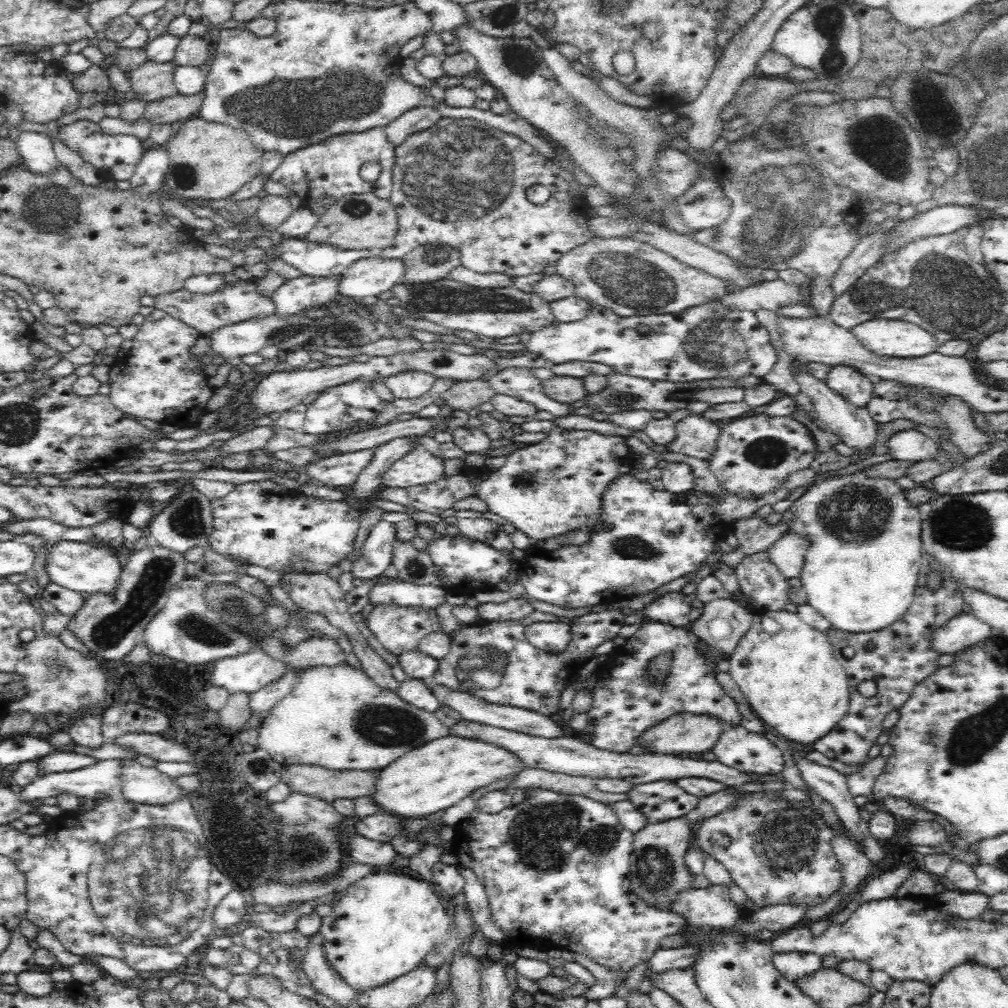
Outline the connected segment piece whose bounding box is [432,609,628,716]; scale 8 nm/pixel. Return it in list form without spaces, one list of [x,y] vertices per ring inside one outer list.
[[[618,609],[598,612],[598,614],[586,614],[579,620],[574,620],[575,627],[572,630],[569,646],[563,652],[553,654],[538,650],[532,646],[524,636],[524,630],[528,625],[535,622],[560,622],[562,618],[544,612],[534,612],[531,616],[525,616],[520,621],[489,622],[484,625],[468,626],[462,631],[458,631],[451,639],[451,648],[447,656],[439,659],[439,665],[433,675],[436,686],[444,686],[455,692],[466,692],[474,695],[490,704],[500,706],[515,706],[526,710],[533,710],[540,714],[550,716],[556,712],[561,712],[559,707],[560,693],[569,681],[577,675],[588,660],[594,656],[594,651],[598,646],[606,641],[613,641],[619,636],[621,628],[627,623],[627,612]]]

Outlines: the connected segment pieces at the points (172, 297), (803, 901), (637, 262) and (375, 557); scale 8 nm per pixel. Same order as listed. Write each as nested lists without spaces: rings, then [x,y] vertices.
[[[255,280],[239,281],[232,285],[228,283],[212,294],[192,293],[182,287],[180,290],[154,297],[154,307],[190,325],[203,336],[206,332],[218,330],[229,324],[238,324],[248,319],[266,318],[274,313],[272,299],[258,291],[255,283]]]
[[[748,793],[734,806],[704,820],[698,830],[698,849],[726,867],[734,885],[747,896],[752,910],[774,905],[806,905],[815,907],[842,890],[841,862],[831,847],[833,830],[821,818],[818,806],[811,801],[786,800],[777,793]]]
[[[591,238],[561,256],[555,267],[556,274],[574,284],[578,298],[614,310],[622,317],[650,314],[650,310],[672,314],[726,294],[721,279],[681,264],[669,254],[633,238]]]
[[[379,520],[358,549],[356,558],[352,560],[352,576],[365,581],[382,575],[390,566],[395,539],[393,524]]]

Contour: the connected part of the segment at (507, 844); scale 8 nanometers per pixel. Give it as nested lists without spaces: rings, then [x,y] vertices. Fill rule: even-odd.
[[[536,789],[526,801],[517,806],[505,808],[498,814],[486,814],[476,811],[476,808],[470,813],[469,817],[459,822],[453,827],[455,837],[452,840],[453,852],[457,856],[460,864],[471,868],[477,877],[482,881],[485,894],[490,905],[490,915],[492,915],[492,923],[502,930],[504,933],[504,941],[506,944],[500,945],[504,953],[514,951],[516,948],[534,948],[534,950],[542,950],[546,953],[561,953],[569,956],[570,954],[584,954],[592,962],[616,971],[618,980],[616,980],[616,988],[620,988],[624,984],[623,974],[632,970],[634,966],[648,960],[658,949],[658,940],[676,934],[682,926],[684,926],[684,917],[672,911],[661,911],[656,907],[647,905],[638,895],[630,890],[630,877],[634,871],[629,861],[633,849],[634,833],[625,829],[616,819],[616,815],[612,813],[610,806],[594,801],[580,795],[558,794],[557,791]]]

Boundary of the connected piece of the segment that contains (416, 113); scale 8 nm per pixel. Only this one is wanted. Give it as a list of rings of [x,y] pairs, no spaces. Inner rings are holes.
[[[419,106],[407,110],[402,116],[395,118],[388,126],[383,127],[390,143],[395,147],[402,145],[402,142],[410,135],[426,130],[439,122],[441,114],[433,107]]]

